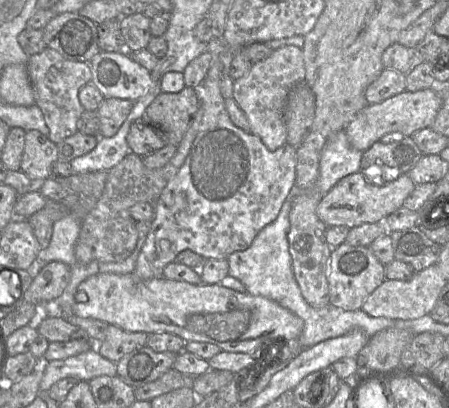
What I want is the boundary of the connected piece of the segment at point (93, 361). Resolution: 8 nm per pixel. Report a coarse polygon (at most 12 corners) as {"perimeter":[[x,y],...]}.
{"perimeter":[[95,346],[45,364],[40,391],[66,377],[116,375],[116,363]]}

